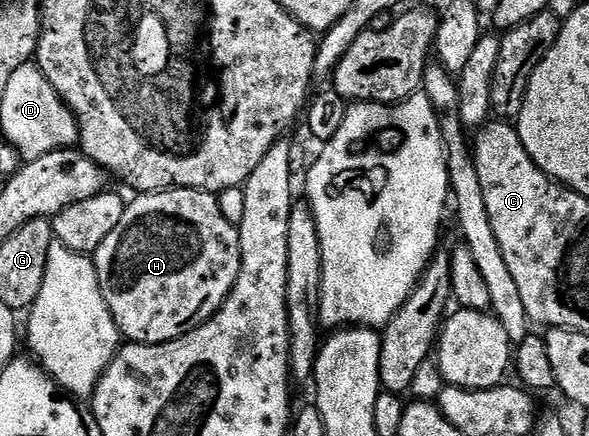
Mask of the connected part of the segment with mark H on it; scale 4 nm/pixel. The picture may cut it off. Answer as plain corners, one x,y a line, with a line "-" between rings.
177,187
170,191
140,193
135,198
133,203
131,200
125,206
122,221
114,225
114,233
110,233
110,237
106,237
106,241
102,241
102,245
94,253
98,285
125,340
133,343
169,343
202,326
223,305
228,294
234,289
234,281
240,272
240,233
237,224
226,221
226,217
222,217
219,198
211,191
191,191
185,187

